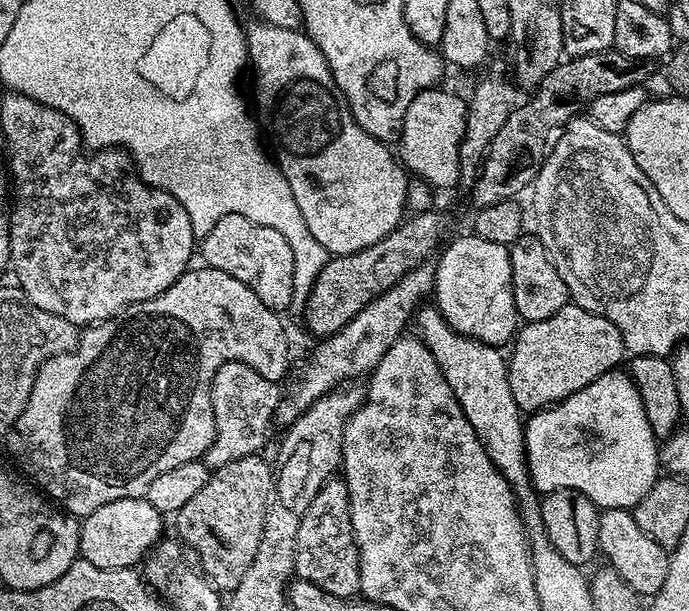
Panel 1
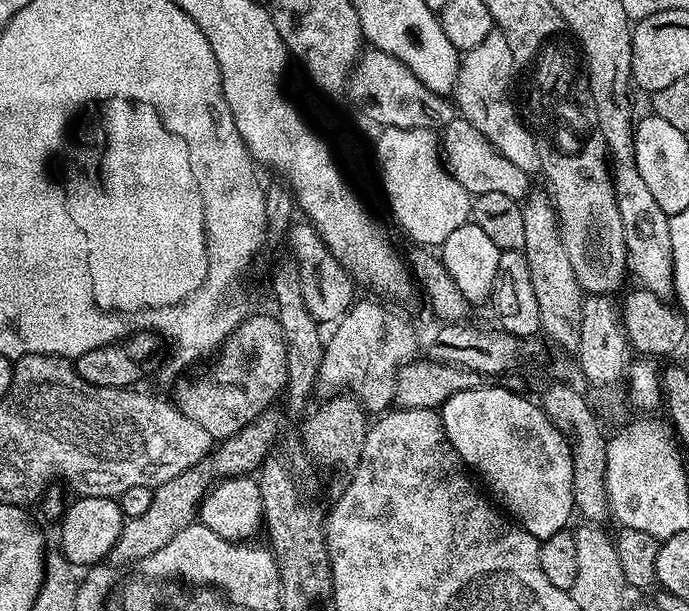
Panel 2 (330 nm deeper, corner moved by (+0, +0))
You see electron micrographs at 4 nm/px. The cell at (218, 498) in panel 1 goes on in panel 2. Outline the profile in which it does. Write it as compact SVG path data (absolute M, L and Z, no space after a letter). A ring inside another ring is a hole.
M336 394L333 400L328 400L304 424L304 448L320 464L328 464L328 472L332 475L333 493L339 494L346 490L352 481L358 462L362 458L362 446L366 442L366 434L370 427L370 416L363 404L352 394Z

